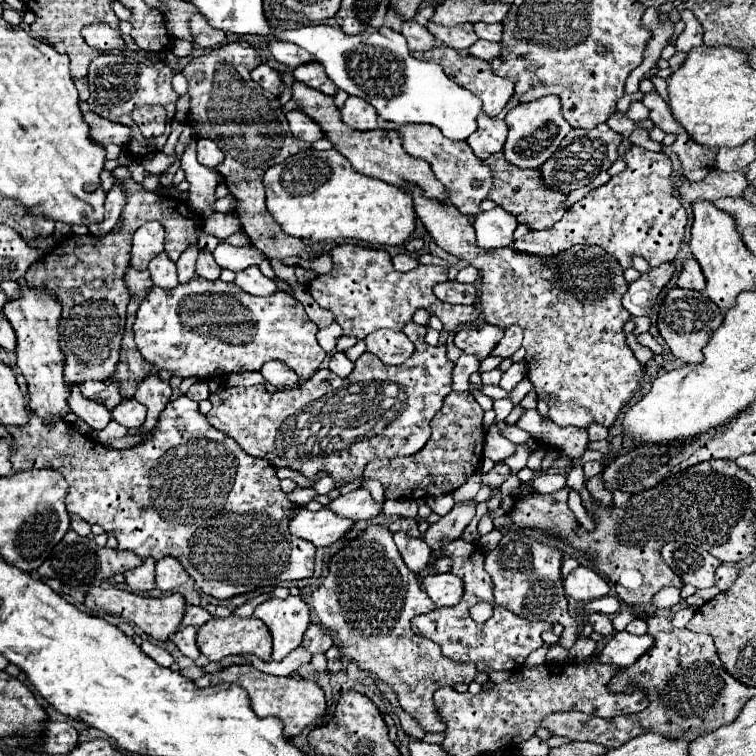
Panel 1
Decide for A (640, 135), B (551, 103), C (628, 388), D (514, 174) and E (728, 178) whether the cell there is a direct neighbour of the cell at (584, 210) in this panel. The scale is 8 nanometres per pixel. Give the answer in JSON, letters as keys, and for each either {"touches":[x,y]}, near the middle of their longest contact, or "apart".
{"A":{"touches":[646,148]},"B":"apart","C":{"touches":[570,247]},"D":{"touches":[551,225]},"E":{"touches":[678,194]}}

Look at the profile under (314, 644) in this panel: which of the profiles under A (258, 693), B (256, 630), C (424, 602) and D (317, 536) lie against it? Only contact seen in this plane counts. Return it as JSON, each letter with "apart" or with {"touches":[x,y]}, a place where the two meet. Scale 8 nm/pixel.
{"A":"apart","B":"apart","C":{"touches":[326,630]},"D":"apart"}

